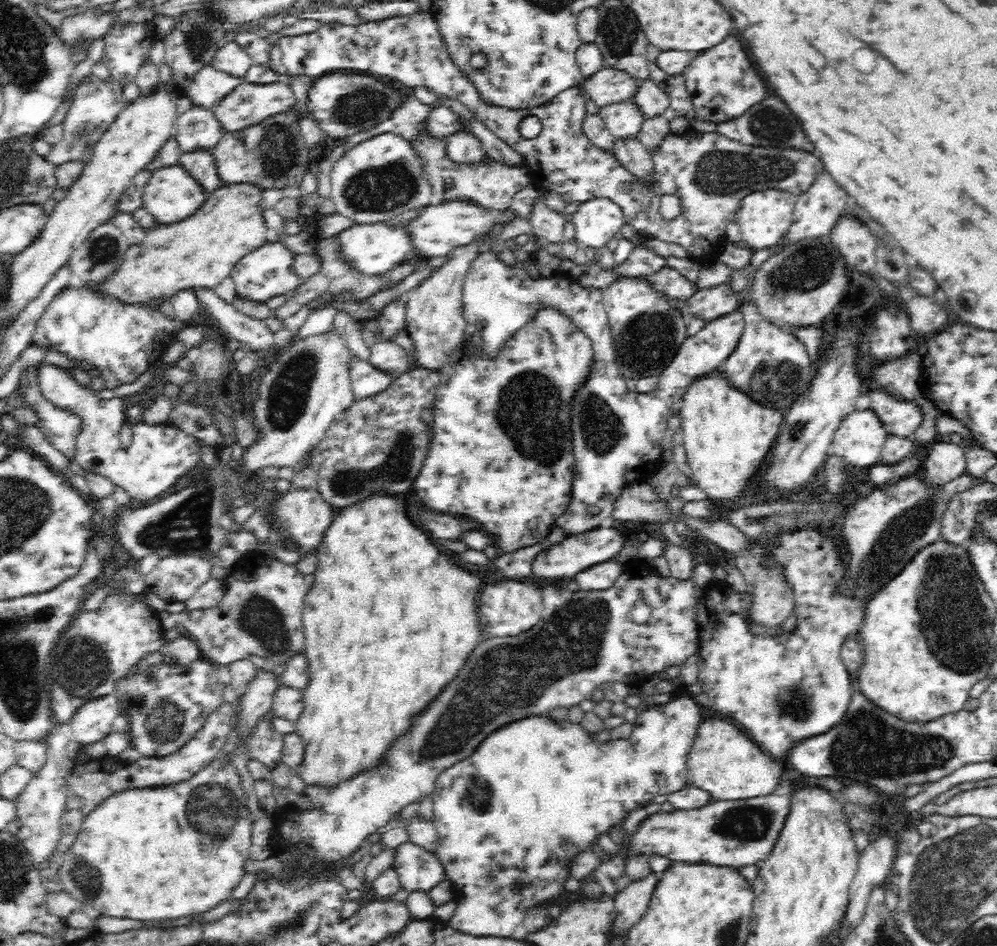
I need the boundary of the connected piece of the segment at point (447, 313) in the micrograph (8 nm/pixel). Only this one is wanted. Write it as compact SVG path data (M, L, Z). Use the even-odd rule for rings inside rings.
M470 243L466 247L460 247L458 250L452 251L448 255L449 259L443 265L440 265L430 278L426 278L418 288L400 296L400 299L406 302L405 330L408 332L408 336L412 338L414 346L416 346L414 356L409 355L414 368L439 372L440 369L450 363L451 356L461 350L464 343L465 326L464 315L461 314L461 285L464 284L464 274L468 272L470 262L480 254L478 250L482 243Z

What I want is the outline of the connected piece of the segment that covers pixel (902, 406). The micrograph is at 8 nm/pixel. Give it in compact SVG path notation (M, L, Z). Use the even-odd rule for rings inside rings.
M872 390L868 397L870 397L869 408L878 415L889 435L906 438L920 426L922 415L918 405L906 402L886 391Z

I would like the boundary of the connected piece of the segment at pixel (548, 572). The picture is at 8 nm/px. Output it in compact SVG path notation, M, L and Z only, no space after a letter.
M611 524L580 535L569 535L564 542L540 552L532 564L532 571L538 578L568 578L571 580L592 566L614 559L627 541L628 537L620 534L616 528L612 528Z

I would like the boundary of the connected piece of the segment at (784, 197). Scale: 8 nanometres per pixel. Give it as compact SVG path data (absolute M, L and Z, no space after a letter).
M768 188L752 192L741 201L734 214L734 222L740 228L742 242L747 247L758 250L776 244L784 232L788 232L788 226L792 224L792 214L797 195L788 191Z

